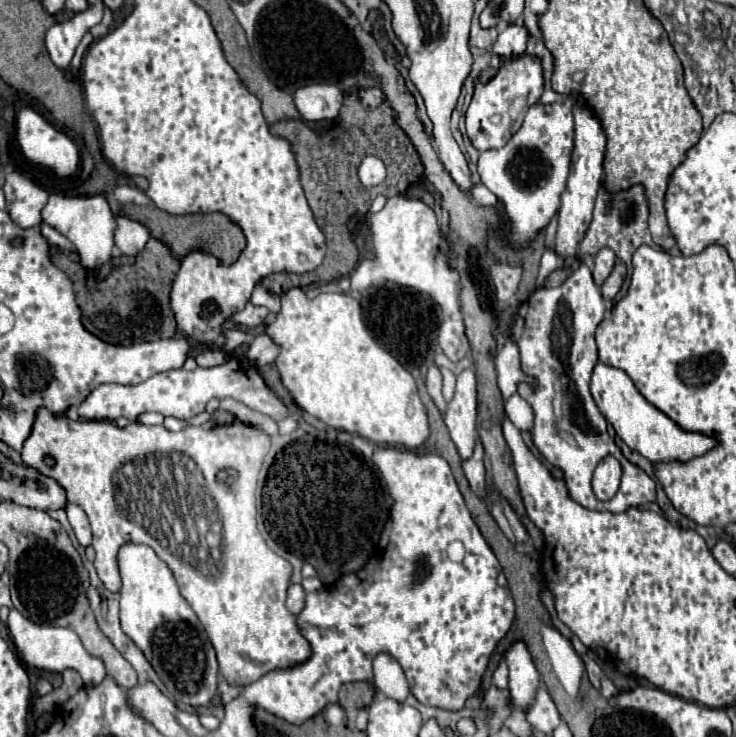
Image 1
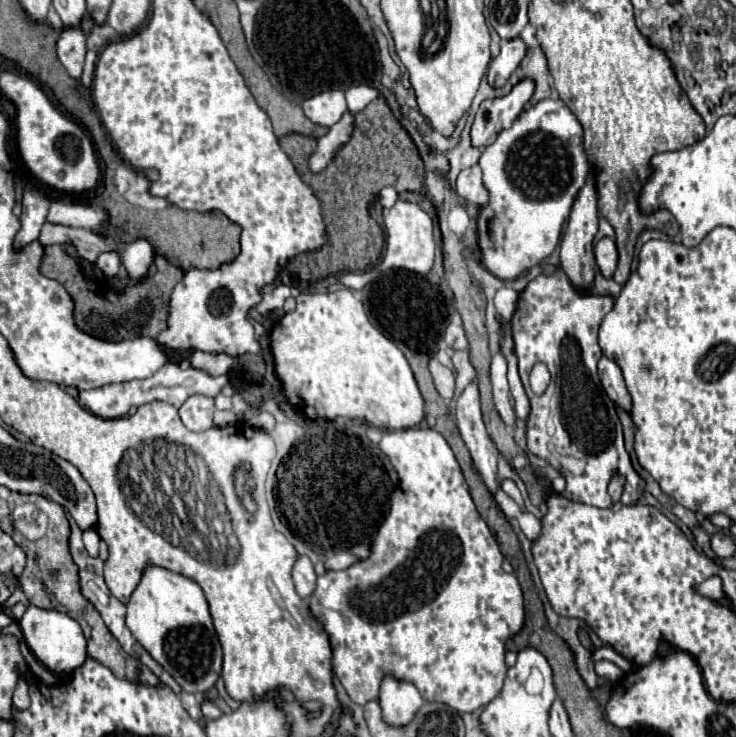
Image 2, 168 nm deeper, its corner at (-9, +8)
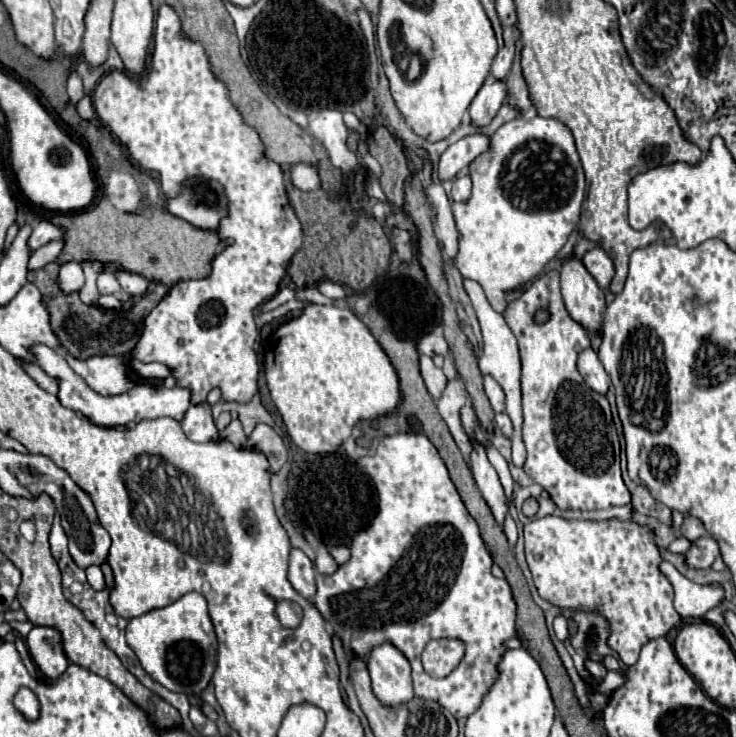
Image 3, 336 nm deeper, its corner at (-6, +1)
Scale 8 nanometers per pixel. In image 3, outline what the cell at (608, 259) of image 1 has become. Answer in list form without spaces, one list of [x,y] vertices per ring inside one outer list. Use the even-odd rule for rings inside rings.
[[[594,248],[582,256],[582,262],[588,268],[588,272],[594,276],[594,280],[600,284],[600,288],[606,290],[614,276],[614,264],[610,256],[602,248]]]

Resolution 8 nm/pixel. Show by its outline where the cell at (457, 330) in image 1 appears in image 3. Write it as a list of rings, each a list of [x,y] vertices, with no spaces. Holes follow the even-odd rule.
[[[434,330],[432,334],[424,334],[420,340],[418,340],[418,350],[420,354],[426,354],[426,356],[434,356],[434,354],[450,354],[450,348],[448,348],[448,342],[442,334],[442,330]]]

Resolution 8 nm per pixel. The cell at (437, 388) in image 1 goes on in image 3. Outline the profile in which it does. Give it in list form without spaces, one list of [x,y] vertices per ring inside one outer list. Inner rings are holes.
[[[420,356],[420,372],[422,372],[422,378],[426,382],[426,388],[428,388],[430,396],[434,400],[438,400],[442,396],[446,384],[448,384],[444,372],[434,366],[434,362],[432,362],[430,356]]]

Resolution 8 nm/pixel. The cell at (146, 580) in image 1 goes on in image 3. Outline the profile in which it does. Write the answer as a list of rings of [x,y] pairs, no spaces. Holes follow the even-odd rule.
[[[188,592],[164,608],[132,618],[126,628],[126,640],[142,668],[172,692],[184,692],[186,696],[200,694],[214,676],[216,636],[206,610],[206,600],[198,592]]]

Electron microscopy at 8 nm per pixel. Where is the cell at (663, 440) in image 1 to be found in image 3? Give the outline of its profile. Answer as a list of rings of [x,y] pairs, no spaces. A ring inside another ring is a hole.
[[[592,348],[580,352],[580,356],[578,356],[578,370],[580,370],[580,374],[584,376],[584,380],[586,380],[586,384],[590,388],[594,388],[600,394],[608,394],[608,388],[612,384],[610,376],[608,376],[606,368],[600,364],[598,354]]]

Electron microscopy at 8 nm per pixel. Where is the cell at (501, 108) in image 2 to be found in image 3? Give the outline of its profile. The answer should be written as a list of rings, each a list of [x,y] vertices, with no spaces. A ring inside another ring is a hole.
[[[474,132],[470,136],[464,136],[456,144],[448,146],[448,150],[440,158],[438,174],[440,178],[452,178],[456,176],[462,168],[466,168],[476,156],[484,154],[490,148],[490,136],[484,132]]]

